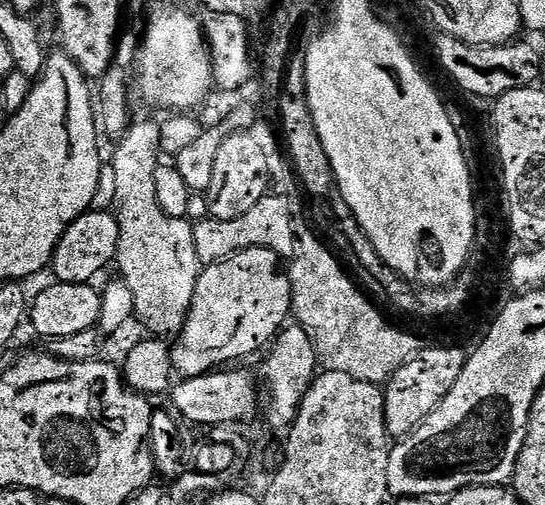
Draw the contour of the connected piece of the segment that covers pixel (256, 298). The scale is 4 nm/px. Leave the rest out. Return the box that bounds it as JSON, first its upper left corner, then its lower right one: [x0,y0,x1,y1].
[170,249,291,379]

